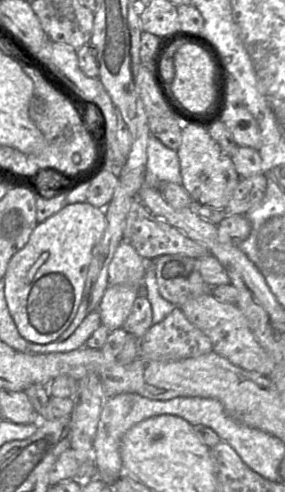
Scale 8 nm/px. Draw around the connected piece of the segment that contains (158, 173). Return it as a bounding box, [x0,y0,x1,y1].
[145,136,182,189]

